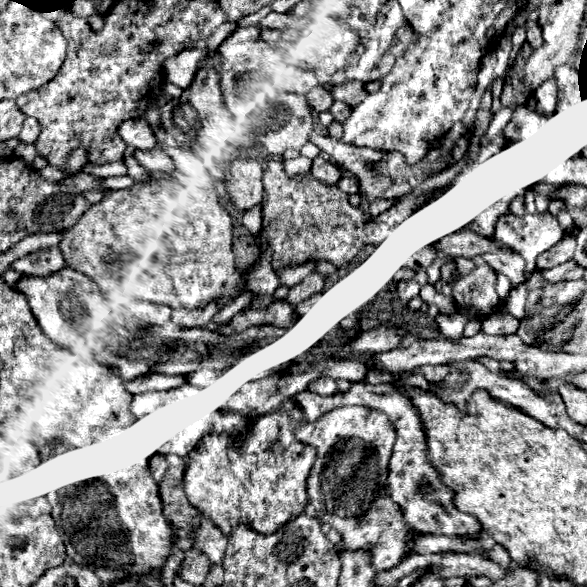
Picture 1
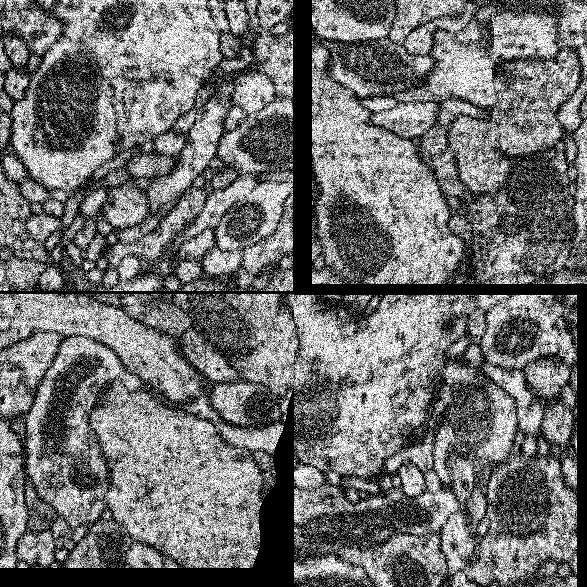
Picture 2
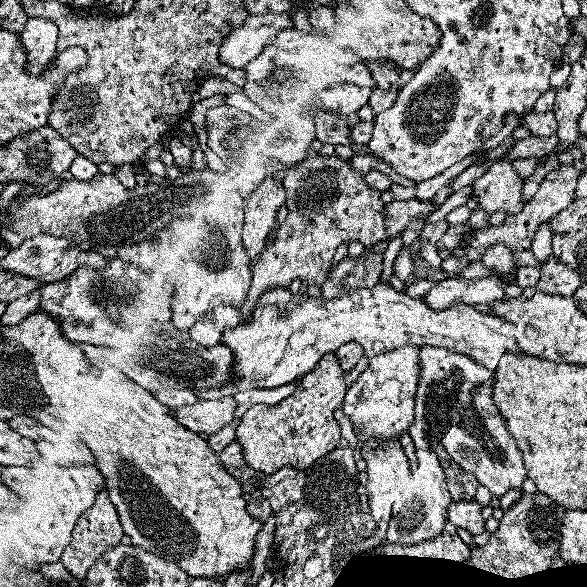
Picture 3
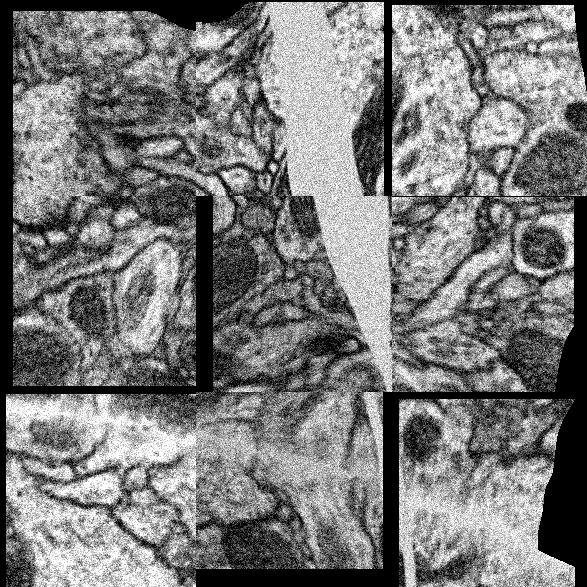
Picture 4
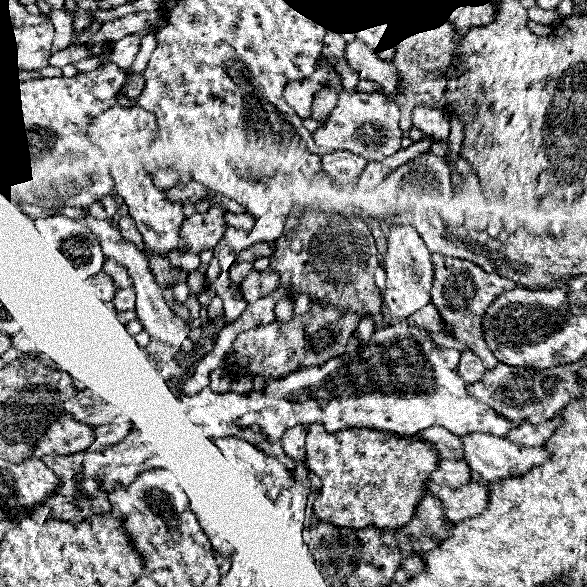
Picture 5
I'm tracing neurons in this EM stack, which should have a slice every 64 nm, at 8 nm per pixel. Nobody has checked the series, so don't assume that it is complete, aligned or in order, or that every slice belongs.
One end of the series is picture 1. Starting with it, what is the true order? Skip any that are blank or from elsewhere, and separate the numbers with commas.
1, 3, 2, 5, 4

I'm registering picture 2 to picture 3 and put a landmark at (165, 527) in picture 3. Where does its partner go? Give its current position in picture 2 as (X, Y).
(361, 237)

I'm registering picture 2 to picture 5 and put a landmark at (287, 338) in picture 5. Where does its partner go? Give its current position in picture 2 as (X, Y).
(3, 268)

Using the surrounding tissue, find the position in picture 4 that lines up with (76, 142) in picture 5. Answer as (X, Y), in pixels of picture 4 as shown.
(547, 127)

